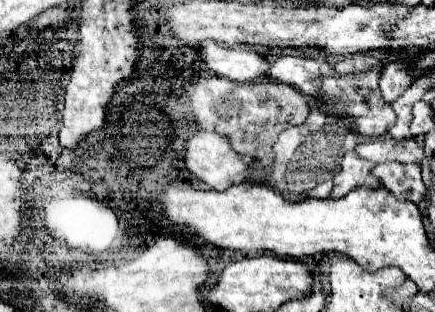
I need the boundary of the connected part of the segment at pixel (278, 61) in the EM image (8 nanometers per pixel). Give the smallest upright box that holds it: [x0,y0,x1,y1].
[268,55,334,97]

